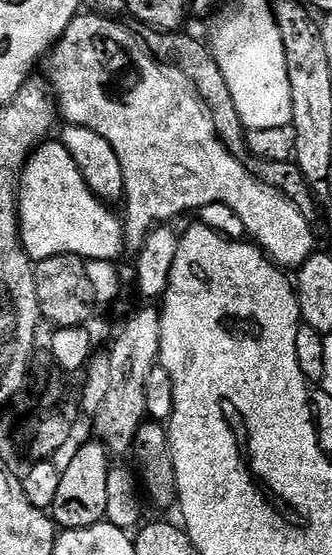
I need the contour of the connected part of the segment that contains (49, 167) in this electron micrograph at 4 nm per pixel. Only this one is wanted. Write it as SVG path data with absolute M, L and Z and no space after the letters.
M44 142L32 152L23 168L23 175L19 178L19 237L23 239L23 249L31 257L32 261L38 262L50 256L82 256L84 261L108 260L118 261L119 254L125 250L125 233L123 231L123 220L115 217L110 212L108 205L89 190L89 186L83 181L83 175L79 173L77 162L69 154L69 150L61 142Z

